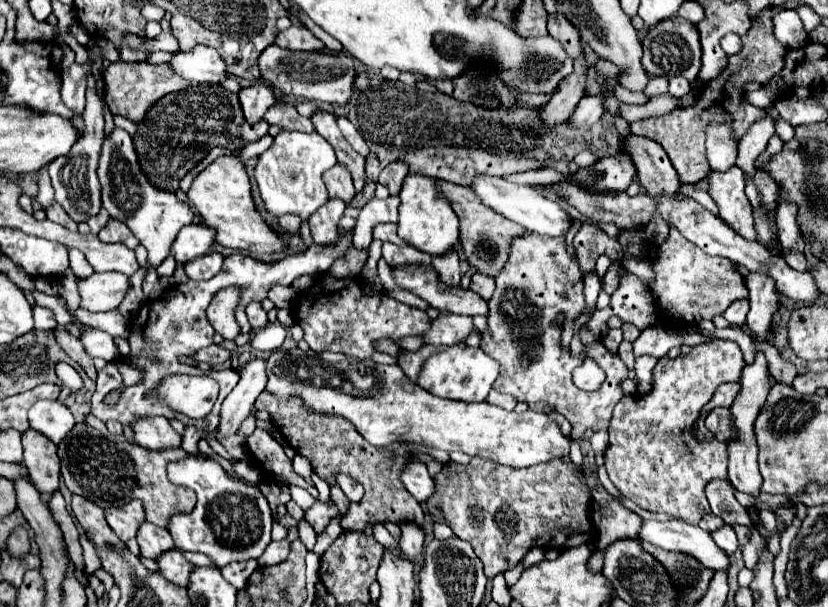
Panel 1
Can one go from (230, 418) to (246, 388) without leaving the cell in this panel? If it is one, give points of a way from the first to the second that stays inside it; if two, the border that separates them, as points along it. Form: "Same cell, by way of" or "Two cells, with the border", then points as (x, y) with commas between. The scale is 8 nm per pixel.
Same cell, by way of (238, 394)

